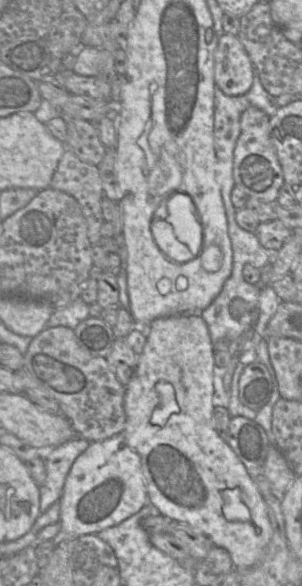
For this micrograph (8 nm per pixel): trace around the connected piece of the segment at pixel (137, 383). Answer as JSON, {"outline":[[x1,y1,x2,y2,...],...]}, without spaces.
{"outline":[[180,314,154,319,145,331,145,345,138,365,125,385,124,410,126,422,123,430,127,445,135,450,141,459,141,469,144,477,148,501,163,516,189,524,206,534,216,546,224,548,230,555,234,568,237,570,248,569,255,566,262,558,265,549,272,537,272,527,267,513,266,503,252,480,244,464,237,457,232,448,217,433,214,427,212,402,214,387,214,375,216,365,214,363,213,342,210,338,206,322,200,314]]}

